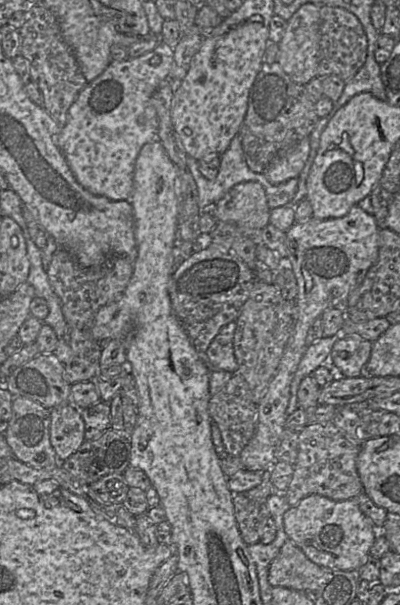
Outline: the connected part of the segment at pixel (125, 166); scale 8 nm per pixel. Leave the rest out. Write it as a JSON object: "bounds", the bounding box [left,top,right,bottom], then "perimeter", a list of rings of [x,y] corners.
{"bounds":[56,41,174,201],"perimeter":[[[161,41],[153,50],[140,57],[127,58],[125,60],[111,60],[103,73],[92,82],[87,83],[87,85],[79,92],[76,100],[68,110],[67,122],[64,126],[61,126],[60,132],[56,137],[56,142],[78,183],[90,193],[98,196],[104,196],[114,201],[130,199],[134,187],[134,171],[138,154],[142,146],[144,146],[146,143],[157,140],[158,138],[158,116],[156,108],[152,103],[153,94],[158,88],[159,84],[168,78],[173,64],[174,49]]]}

